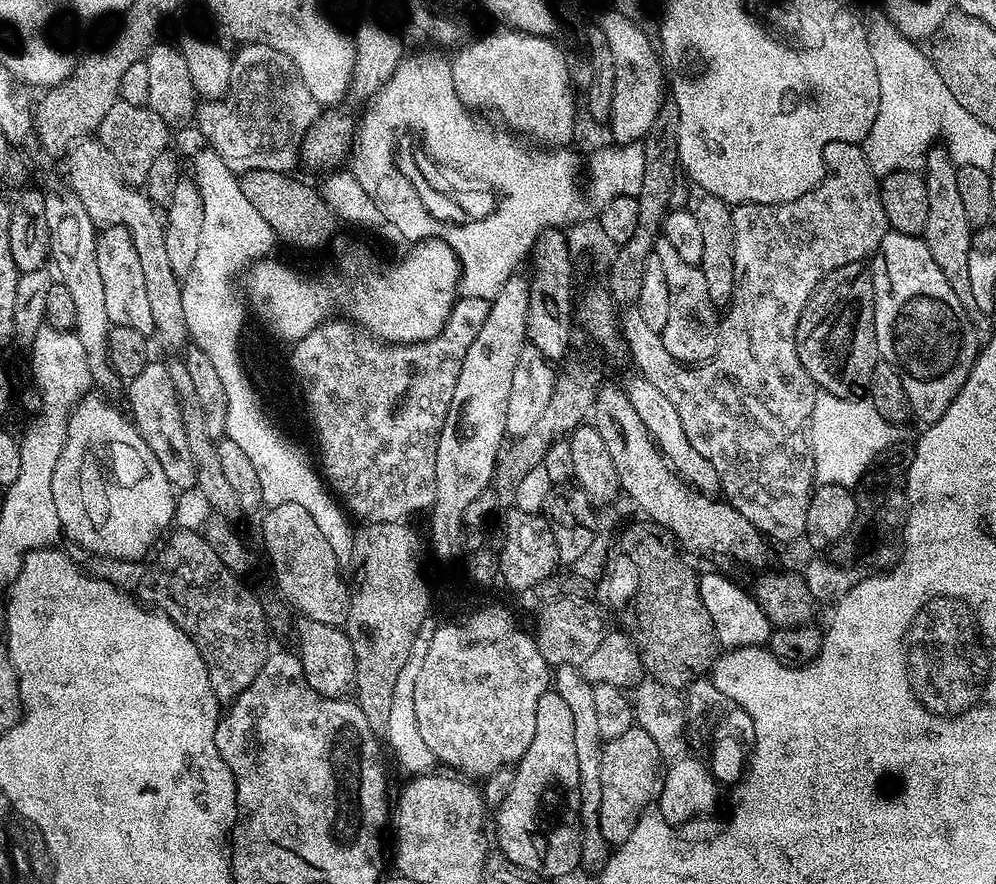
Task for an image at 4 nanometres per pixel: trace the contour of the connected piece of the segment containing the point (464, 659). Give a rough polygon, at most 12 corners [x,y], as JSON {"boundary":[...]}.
{"boundary":[[440,624],[414,684],[426,746],[487,778],[534,742],[550,666],[517,630]]}

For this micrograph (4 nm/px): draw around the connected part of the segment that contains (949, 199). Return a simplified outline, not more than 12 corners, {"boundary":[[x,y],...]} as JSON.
{"boundary":[[926,160],[930,214],[922,239],[958,302],[974,305],[972,223],[957,165]]}

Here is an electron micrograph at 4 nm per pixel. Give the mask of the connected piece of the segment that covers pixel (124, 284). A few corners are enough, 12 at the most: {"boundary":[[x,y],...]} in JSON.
{"boundary":[[123,226],[99,233],[98,270],[117,328],[155,333],[146,278]]}

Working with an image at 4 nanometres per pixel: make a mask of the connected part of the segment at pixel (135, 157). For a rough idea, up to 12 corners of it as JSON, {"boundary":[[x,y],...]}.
{"boundary":[[118,99],[98,139],[128,185],[144,186],[169,124]]}

